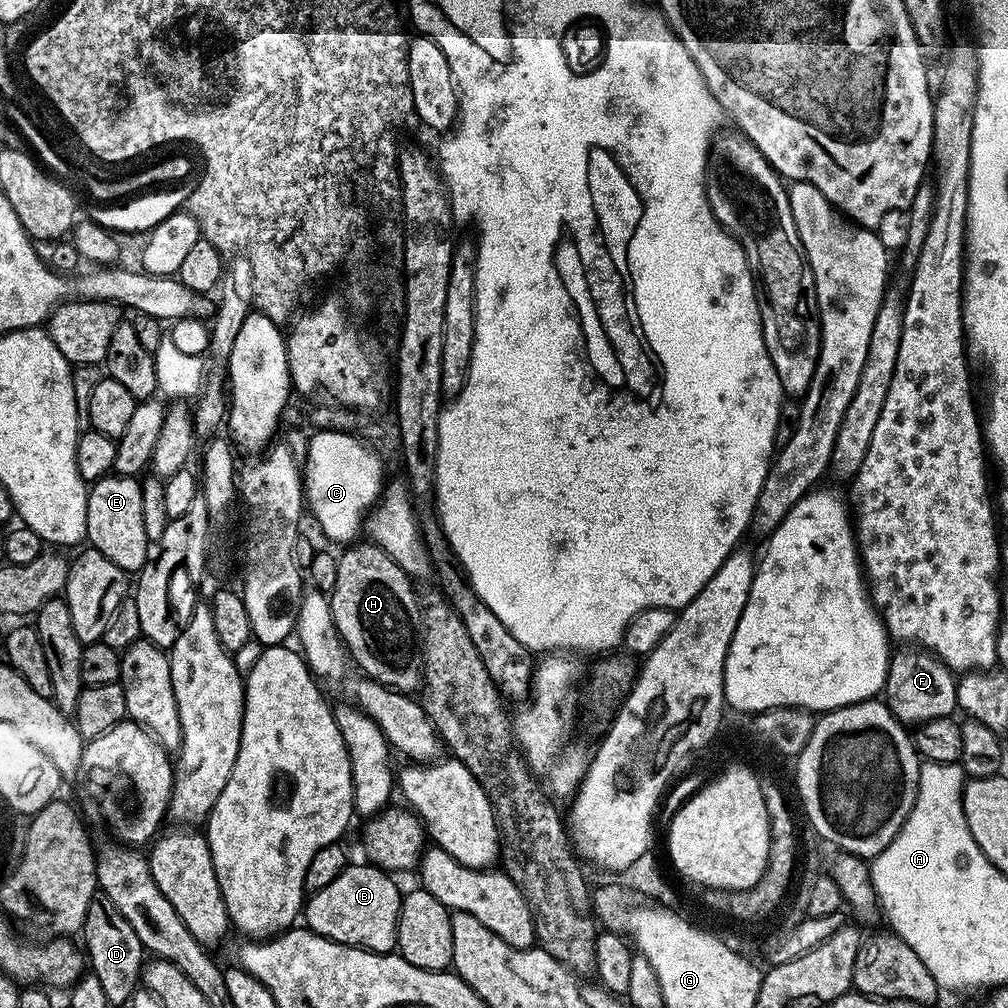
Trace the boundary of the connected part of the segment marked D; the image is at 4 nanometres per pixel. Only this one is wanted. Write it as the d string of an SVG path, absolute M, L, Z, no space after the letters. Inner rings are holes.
M98 894L90 902L90 910L86 912L86 922L82 929L84 936L83 951L86 953L87 963L90 965L91 975L98 978L106 998L113 1006L127 1005L142 980L142 973L146 963L146 950L134 934L134 926L122 918L122 913L110 898Z

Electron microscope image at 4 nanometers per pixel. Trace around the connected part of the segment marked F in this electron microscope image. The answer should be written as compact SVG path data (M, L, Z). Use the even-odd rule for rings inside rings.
M900 646L891 653L888 677L882 693L883 703L905 726L919 726L934 718L952 716L957 711L957 677L935 654L919 646Z

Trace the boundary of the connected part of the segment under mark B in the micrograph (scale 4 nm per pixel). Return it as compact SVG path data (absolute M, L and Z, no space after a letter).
M371 862L363 863L349 863L342 874L338 874L338 878L330 882L330 886L311 893L302 909L302 916L303 919L308 919L307 927L319 936L325 936L339 944L365 948L368 952L391 952L396 948L396 927L400 917L402 892L401 889L396 889L396 884L392 881L395 879L385 869L378 868Z

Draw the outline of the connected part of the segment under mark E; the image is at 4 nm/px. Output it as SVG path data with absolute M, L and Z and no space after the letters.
M115 474L103 476L88 489L87 543L106 554L114 566L129 574L139 573L150 558L150 541L143 522L142 494L141 481L137 477Z

